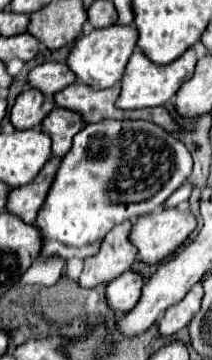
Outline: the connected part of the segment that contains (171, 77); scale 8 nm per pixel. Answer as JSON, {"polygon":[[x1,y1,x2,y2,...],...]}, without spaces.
{"polygon":[[192,47,184,55,180,55,176,61,172,61,170,65,156,65,140,49,136,49,132,53,132,59,128,61,126,73,122,77,122,93,116,101,116,105,120,109,142,109,142,107,164,105,166,101,170,101,176,95,176,91,188,79,192,79,194,67,196,67,196,53,194,53]]}

